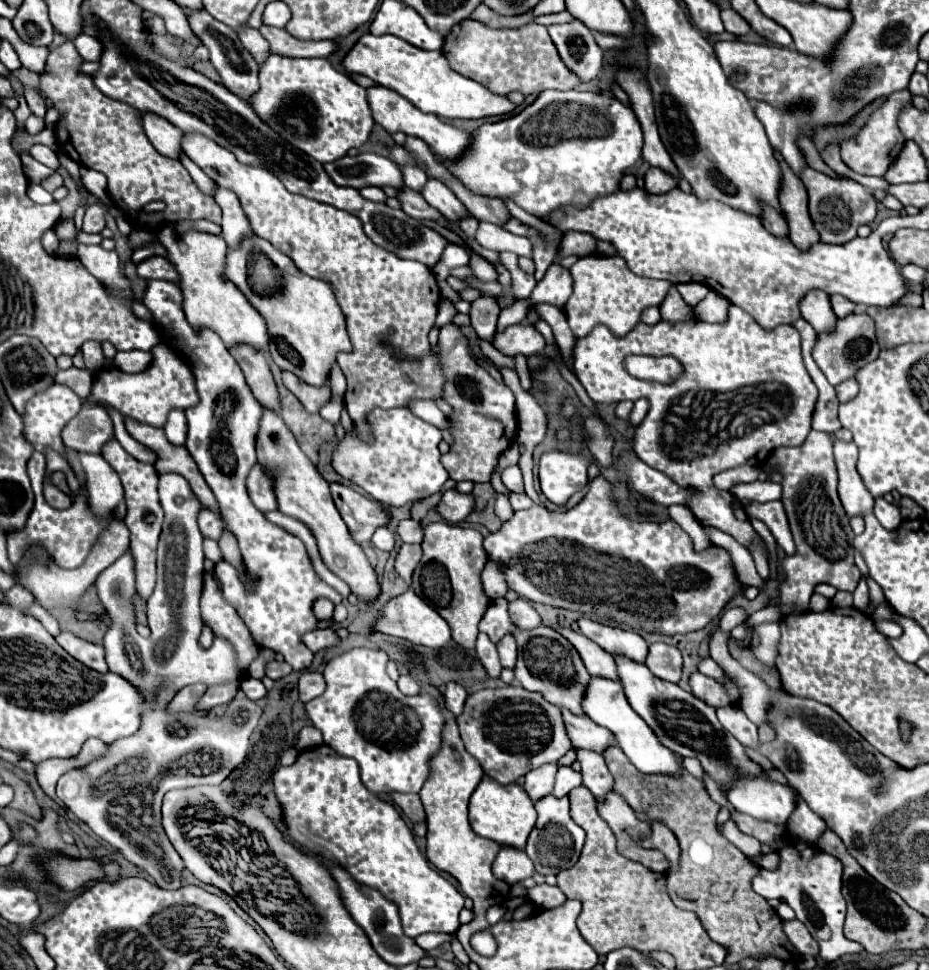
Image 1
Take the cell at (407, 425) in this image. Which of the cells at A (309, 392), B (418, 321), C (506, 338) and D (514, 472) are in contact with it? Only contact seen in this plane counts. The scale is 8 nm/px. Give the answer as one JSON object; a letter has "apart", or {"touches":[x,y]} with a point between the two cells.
{"A":"apart","B":{"touches":[370,425]},"C":"apart","D":"apart"}

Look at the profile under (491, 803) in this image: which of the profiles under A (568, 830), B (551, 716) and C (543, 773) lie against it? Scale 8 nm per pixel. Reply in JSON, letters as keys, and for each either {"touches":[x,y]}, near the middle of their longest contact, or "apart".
{"A":{"touches":[533,826]},"B":{"touches":[498,781]},"C":{"touches":[527,794]}}

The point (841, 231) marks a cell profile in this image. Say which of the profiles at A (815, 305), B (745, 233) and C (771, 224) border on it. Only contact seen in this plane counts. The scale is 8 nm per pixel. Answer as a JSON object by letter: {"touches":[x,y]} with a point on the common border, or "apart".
{"A":"apart","B":{"touches":[837,244]},"C":"apart"}

